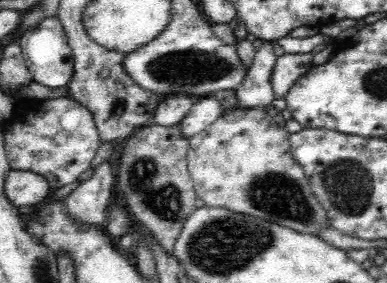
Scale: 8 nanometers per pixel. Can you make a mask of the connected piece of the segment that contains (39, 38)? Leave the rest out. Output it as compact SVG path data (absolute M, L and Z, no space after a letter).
M57 16L47 17L38 24L36 29L26 31L18 39L18 42L21 45L27 68L30 70L34 81L38 81L44 87L58 89L67 85L72 79L73 51L67 42L63 25Z

